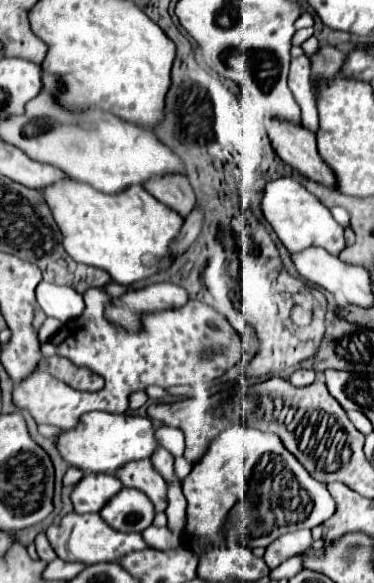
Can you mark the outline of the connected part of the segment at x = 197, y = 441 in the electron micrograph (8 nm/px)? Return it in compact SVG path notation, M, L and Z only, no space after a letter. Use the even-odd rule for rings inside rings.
M187 398L175 404L151 404L149 418L163 422L165 426L175 426L185 432L187 446L185 458L193 464L213 440L213 420L211 412L197 412L197 398Z

